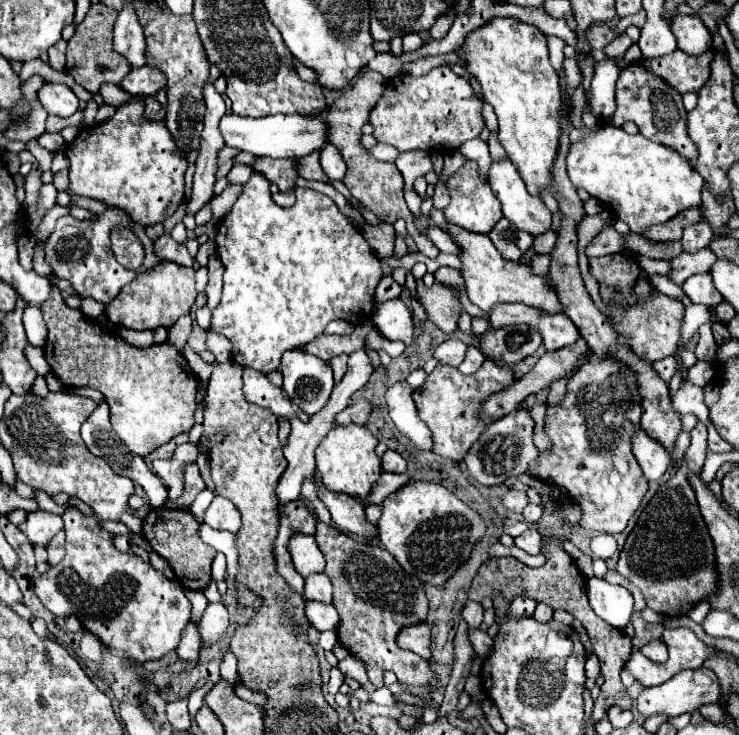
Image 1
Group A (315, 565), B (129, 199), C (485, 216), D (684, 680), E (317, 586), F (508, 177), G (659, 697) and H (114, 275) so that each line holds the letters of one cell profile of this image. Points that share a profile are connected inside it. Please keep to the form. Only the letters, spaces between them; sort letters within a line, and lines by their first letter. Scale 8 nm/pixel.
A
B
C
D G
E
F
H

